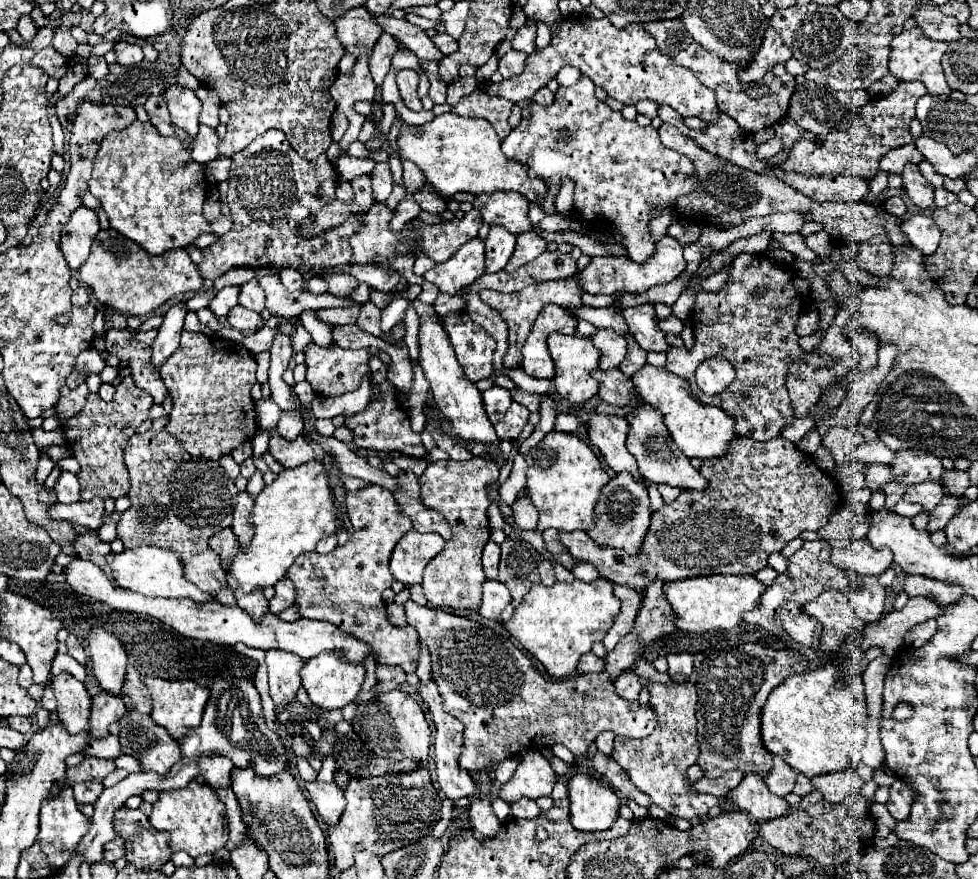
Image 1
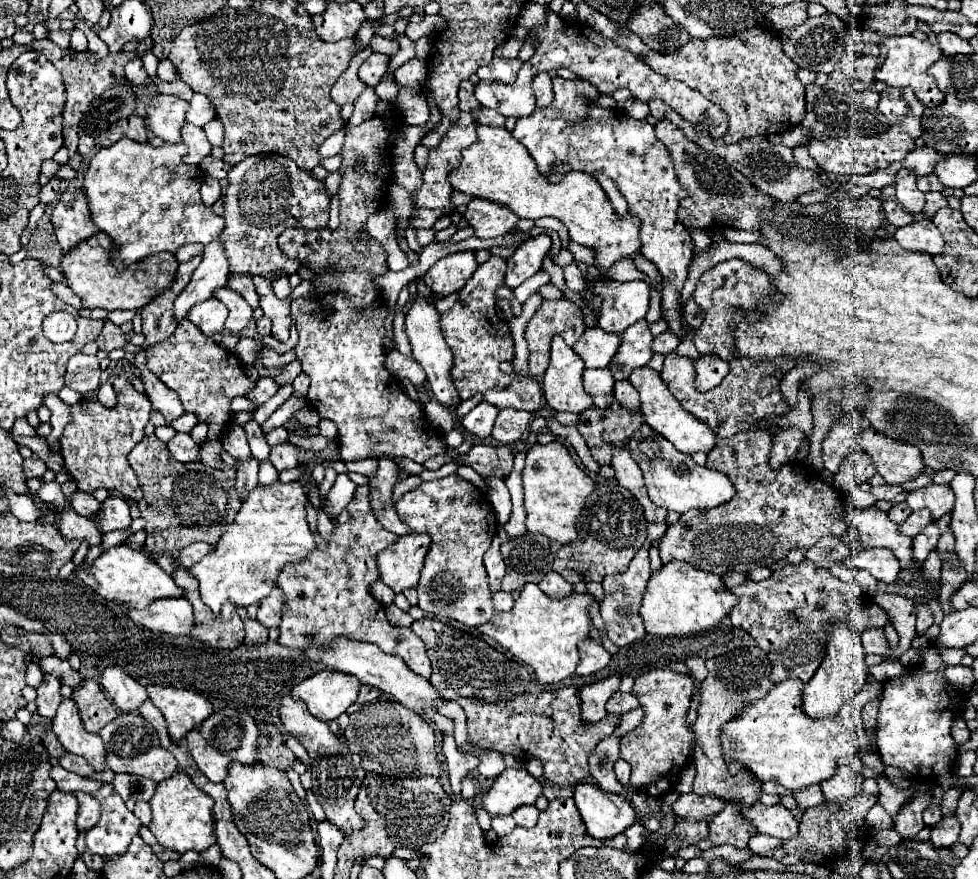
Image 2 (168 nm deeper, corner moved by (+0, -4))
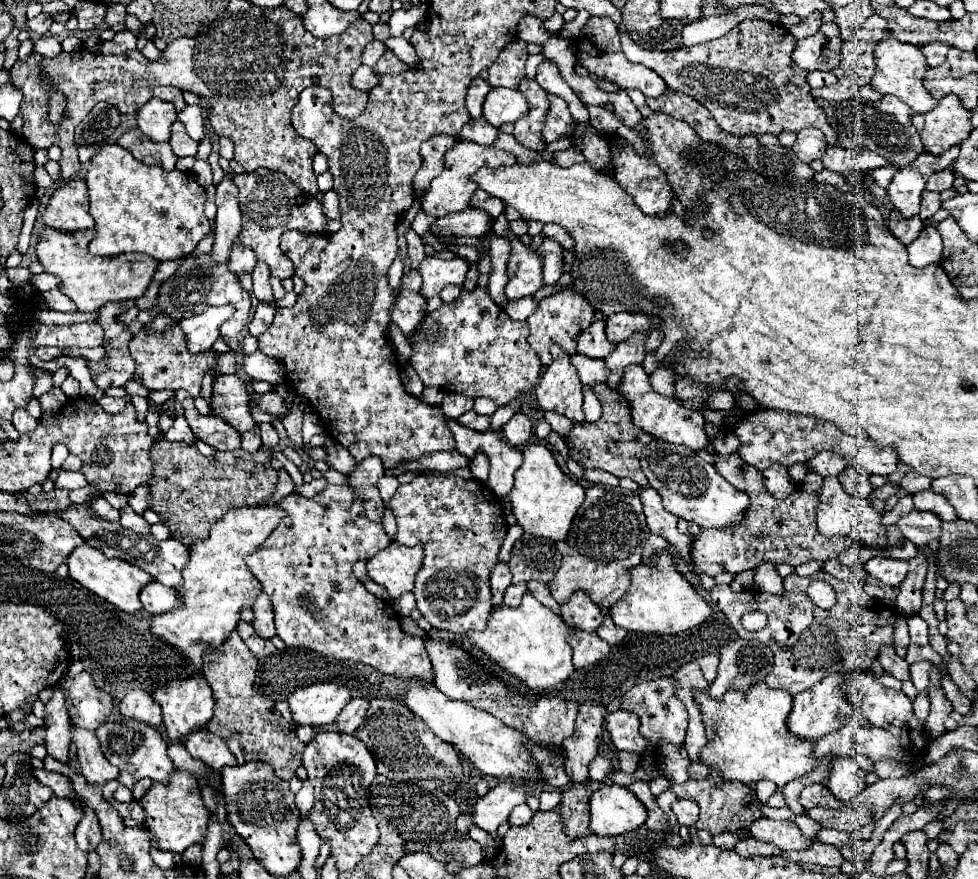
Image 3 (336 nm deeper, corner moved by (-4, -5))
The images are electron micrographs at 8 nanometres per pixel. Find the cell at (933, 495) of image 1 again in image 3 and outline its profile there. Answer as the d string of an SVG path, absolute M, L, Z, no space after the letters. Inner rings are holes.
M932 490L916 492L914 502L916 502L916 510L930 510L930 512L938 514L940 520L944 520L944 522L952 522L958 518L952 504L942 494L936 494Z

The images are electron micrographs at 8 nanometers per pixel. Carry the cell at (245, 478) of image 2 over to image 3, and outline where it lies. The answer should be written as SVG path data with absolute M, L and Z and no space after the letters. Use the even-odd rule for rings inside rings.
M256 424L256 428L252 428L252 432L244 432L242 434L242 448L248 452L256 452L262 446L260 440L260 426Z

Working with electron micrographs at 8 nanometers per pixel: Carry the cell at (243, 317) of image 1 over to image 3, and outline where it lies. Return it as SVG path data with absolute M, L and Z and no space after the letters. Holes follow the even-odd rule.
M190 254L184 258L180 268L160 284L158 292L158 302L152 310L142 310L138 314L138 320L142 324L152 322L158 314L172 316L176 322L194 316L196 312L202 312L204 306L220 306L220 304L232 304L234 314L230 320L226 320L220 326L220 336L232 338L238 336L238 332L246 326L248 322L248 312L250 312L250 294L242 288L238 276L228 268L228 264L212 264L210 254Z

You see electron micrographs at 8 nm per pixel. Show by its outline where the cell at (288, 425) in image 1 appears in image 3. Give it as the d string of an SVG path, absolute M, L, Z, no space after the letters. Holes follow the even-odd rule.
M282 468L282 470L278 470L278 482L276 482L274 494L272 494L268 500L262 500L262 504L264 504L264 506L276 504L276 502L280 502L280 498L284 498L284 496L292 494L292 490L294 490L294 482L292 482L290 474Z

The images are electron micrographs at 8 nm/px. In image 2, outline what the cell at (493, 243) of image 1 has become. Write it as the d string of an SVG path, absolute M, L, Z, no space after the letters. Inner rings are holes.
M490 255L490 259L478 265L472 279L460 291L460 299L452 309L442 313L440 327L444 333L446 343L454 353L454 367L452 377L454 385L462 399L470 399L474 393L482 393L488 389L508 387L510 379L500 371L502 361L514 359L514 341L506 321L499 318L494 309L496 303L496 289L504 285L506 275L506 259L498 255Z

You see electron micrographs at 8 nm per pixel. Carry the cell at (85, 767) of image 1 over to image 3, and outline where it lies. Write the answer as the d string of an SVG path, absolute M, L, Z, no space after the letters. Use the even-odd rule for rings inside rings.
M34 768L32 774L36 776L36 780L48 788L52 788L52 792L60 798L70 796L72 792L72 782L64 776L64 774L56 774L56 772L48 772L44 768Z

